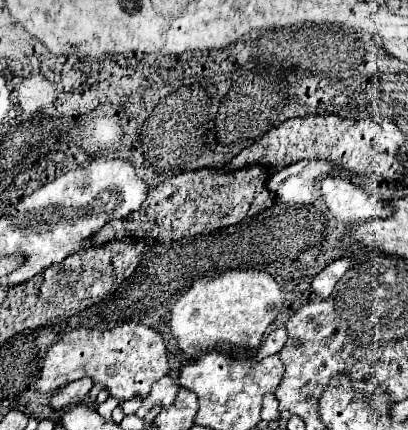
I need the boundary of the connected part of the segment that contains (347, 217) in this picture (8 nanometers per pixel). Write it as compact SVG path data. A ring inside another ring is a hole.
M323 178L317 182L327 210L345 224L389 216L389 208L379 194L371 194L343 178Z

